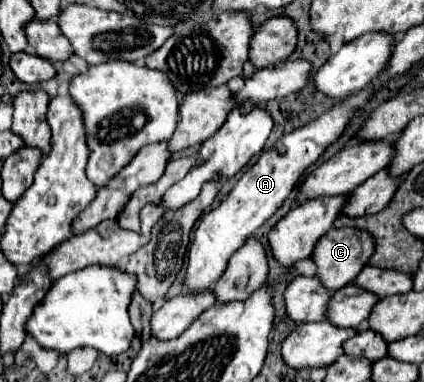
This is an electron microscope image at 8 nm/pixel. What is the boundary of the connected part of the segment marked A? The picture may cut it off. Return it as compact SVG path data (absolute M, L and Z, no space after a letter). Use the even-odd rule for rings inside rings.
M363 92L357 98L351 98L341 106L335 106L333 110L325 112L309 126L303 126L297 132L283 136L271 150L259 156L259 160L241 176L241 180L235 184L235 188L229 192L227 198L201 218L193 236L193 244L189 248L189 268L183 278L187 294L207 292L221 278L229 258L249 240L249 236L253 236L253 232L265 220L273 216L273 212L291 194L293 186L297 184L305 168L311 166L323 154L323 150L341 136L353 110L361 108L369 96L371 92Z

